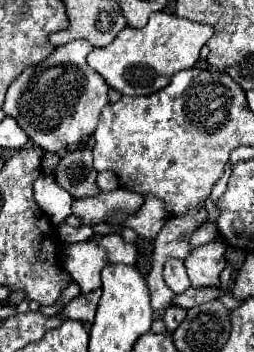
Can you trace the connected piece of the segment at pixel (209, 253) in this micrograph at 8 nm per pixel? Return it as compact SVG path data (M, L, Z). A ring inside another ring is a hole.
M221 239L195 247L185 259L187 275L193 287L219 287L219 273L225 267L225 243Z

